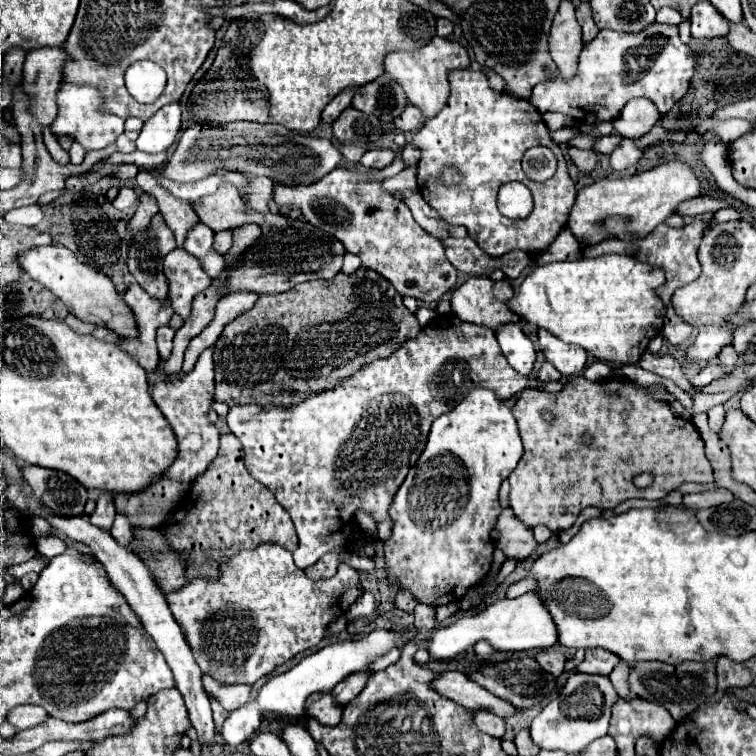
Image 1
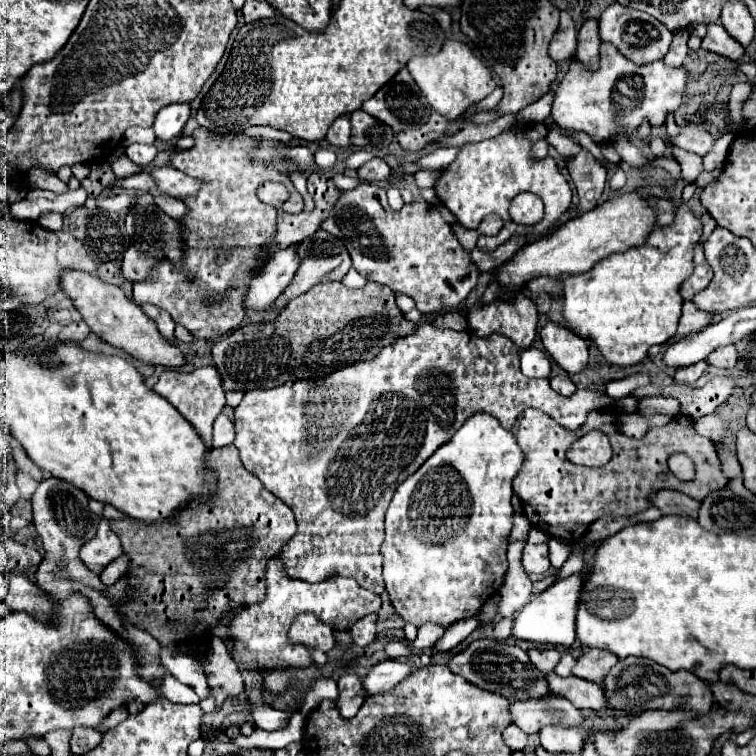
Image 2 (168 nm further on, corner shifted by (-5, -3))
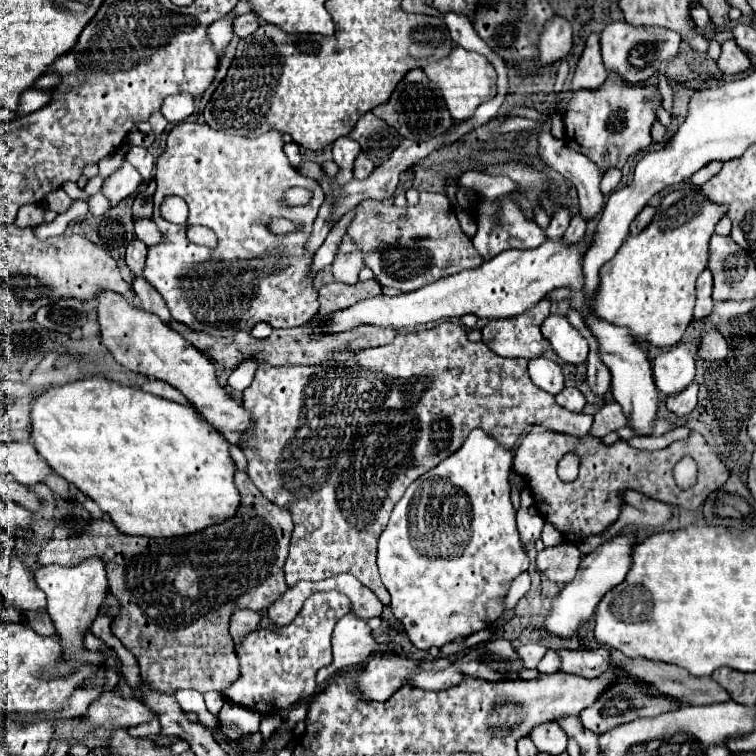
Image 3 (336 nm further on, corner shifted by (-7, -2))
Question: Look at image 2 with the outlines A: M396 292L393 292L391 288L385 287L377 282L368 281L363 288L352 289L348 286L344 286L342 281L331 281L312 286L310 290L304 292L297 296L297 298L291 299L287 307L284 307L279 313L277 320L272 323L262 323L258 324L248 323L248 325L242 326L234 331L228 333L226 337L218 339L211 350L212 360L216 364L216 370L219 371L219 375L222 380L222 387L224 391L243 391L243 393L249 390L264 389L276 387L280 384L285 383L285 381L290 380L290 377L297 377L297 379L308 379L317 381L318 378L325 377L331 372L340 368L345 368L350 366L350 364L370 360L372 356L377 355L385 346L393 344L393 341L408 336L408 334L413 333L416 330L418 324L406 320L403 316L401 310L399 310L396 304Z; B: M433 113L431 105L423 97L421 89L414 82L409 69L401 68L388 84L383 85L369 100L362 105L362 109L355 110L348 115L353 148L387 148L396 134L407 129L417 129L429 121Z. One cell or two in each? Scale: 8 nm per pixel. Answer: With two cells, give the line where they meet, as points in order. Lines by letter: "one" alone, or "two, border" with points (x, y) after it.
A: one
B: two, border (362, 109), (386, 123), (395, 135)

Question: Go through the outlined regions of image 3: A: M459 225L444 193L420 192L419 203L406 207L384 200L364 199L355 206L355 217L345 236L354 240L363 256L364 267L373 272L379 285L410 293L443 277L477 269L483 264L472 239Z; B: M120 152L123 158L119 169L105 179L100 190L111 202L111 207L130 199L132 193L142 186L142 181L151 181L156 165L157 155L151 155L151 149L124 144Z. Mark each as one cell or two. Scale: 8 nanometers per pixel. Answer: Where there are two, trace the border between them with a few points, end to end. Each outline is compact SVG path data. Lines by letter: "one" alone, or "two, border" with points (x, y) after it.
A: one
B: two, border (129, 147), (123, 156), (140, 175), (142, 180)

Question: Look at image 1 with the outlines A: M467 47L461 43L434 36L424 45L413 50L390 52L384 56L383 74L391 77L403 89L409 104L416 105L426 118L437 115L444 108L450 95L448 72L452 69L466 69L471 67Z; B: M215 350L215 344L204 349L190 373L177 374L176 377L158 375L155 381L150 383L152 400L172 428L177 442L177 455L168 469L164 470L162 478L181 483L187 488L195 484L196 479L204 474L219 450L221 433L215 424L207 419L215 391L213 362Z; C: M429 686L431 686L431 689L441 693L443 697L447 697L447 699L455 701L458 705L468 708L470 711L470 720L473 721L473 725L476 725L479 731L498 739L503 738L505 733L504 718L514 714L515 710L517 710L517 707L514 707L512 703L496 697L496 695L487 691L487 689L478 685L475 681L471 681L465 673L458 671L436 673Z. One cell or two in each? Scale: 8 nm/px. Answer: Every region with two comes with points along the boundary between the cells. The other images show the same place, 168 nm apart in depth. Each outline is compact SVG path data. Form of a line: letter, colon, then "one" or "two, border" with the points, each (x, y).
A: one
B: one
C: two, border (470, 711), (472, 709), (483, 709), (503, 718)

